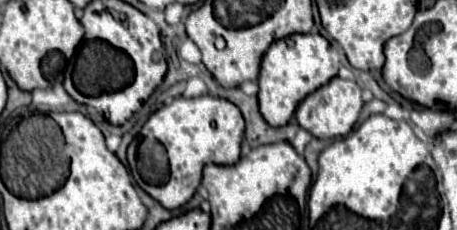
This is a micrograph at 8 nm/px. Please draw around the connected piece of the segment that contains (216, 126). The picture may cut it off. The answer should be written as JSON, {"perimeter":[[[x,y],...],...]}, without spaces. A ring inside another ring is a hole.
{"perimeter":[[[203,95],[203,97],[193,97],[193,99],[177,97],[173,103],[157,109],[147,119],[145,127],[167,149],[169,181],[167,181],[167,175],[140,176],[135,164],[129,166],[129,169],[136,183],[153,199],[157,199],[165,209],[177,209],[193,197],[193,193],[197,191],[201,183],[201,171],[207,163],[233,165],[239,159],[241,139],[245,133],[241,111],[237,111],[237,107],[229,103],[227,99],[213,97],[213,95]],[[149,179],[153,181],[157,179],[159,183],[151,185]]]}

